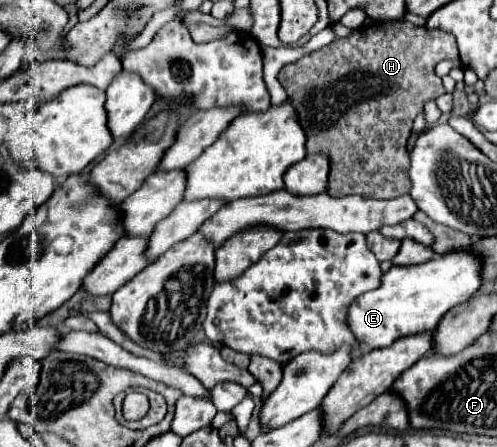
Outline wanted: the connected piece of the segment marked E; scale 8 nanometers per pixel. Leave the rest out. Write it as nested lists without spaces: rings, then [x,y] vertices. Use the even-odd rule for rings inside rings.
[[[455,251],[413,267],[393,265],[383,273],[377,289],[363,293],[349,305],[347,325],[357,341],[369,349],[387,347],[399,337],[431,331],[451,307],[467,301],[479,289],[479,265],[479,257],[471,251]]]

